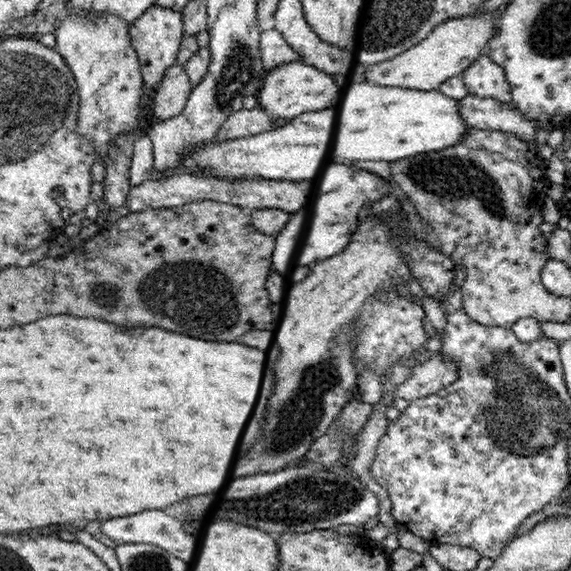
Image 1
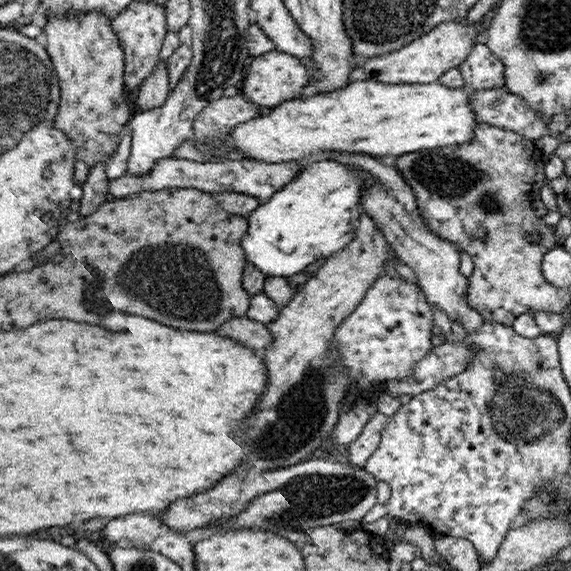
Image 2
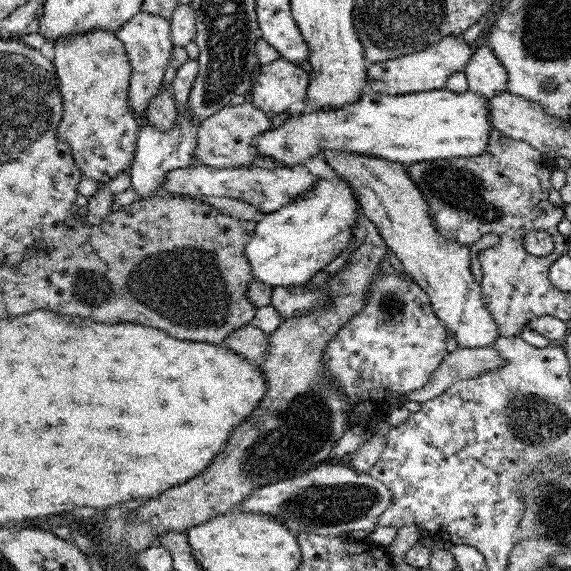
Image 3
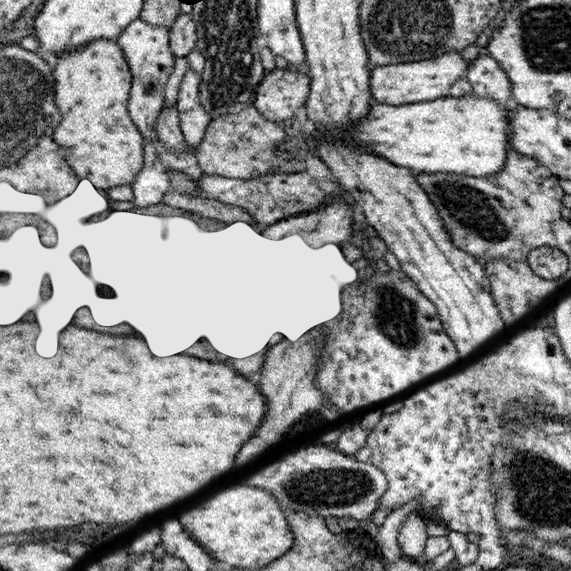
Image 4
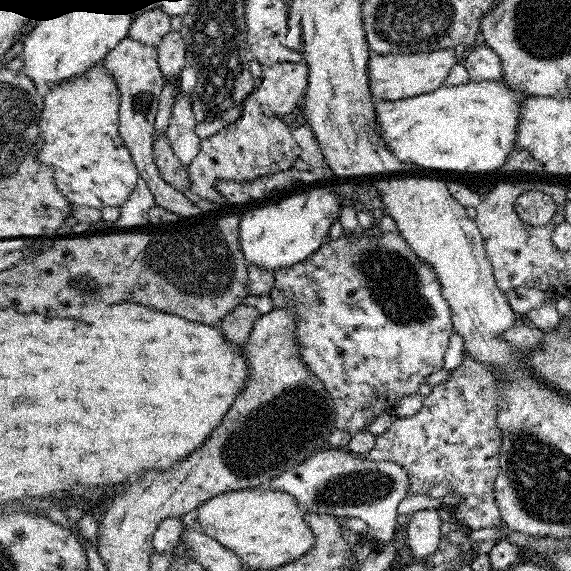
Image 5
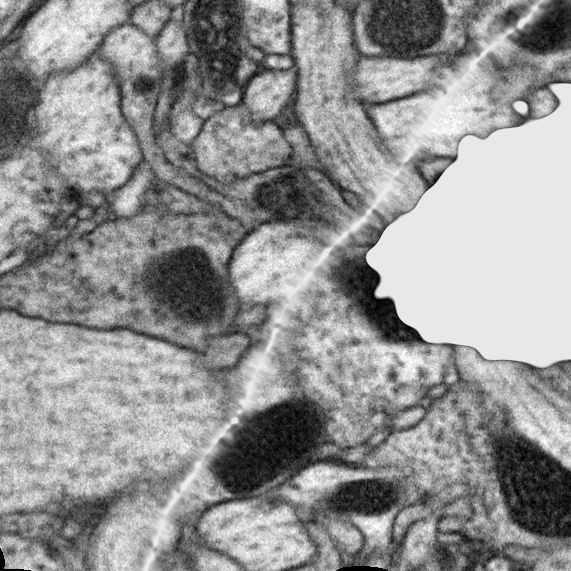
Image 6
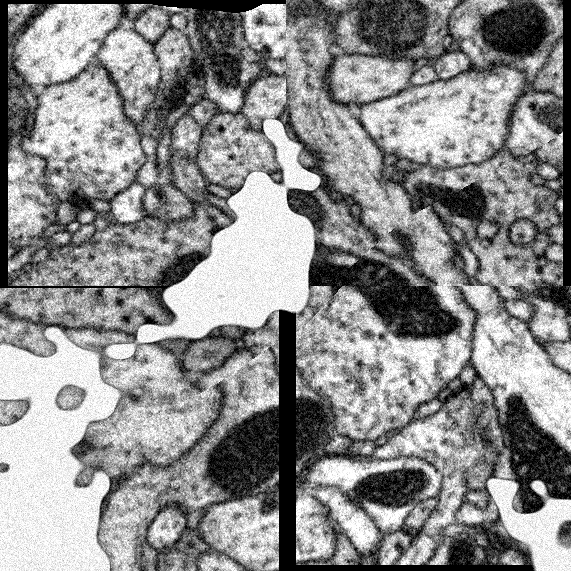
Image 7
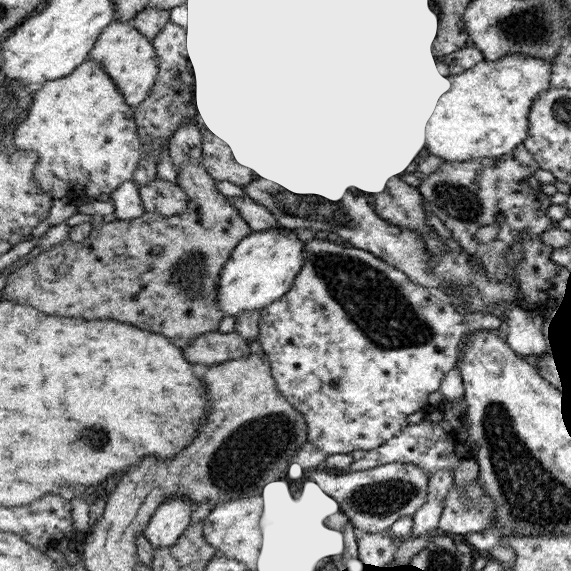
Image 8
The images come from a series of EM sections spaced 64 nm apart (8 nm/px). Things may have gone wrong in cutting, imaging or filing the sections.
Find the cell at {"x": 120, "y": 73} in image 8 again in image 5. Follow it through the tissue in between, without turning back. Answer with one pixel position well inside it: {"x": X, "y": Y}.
{"x": 140, "y": 80}

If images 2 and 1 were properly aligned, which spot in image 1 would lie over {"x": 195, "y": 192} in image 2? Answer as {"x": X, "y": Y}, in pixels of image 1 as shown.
{"x": 220, "y": 207}

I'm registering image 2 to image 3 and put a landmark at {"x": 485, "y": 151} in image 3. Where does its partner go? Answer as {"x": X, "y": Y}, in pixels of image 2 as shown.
{"x": 477, "y": 142}

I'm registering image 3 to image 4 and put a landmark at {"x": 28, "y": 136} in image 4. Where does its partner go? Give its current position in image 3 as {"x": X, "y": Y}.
{"x": 26, "y": 133}

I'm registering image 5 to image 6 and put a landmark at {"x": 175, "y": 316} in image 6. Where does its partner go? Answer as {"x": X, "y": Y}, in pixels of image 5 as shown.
{"x": 183, "y": 286}

